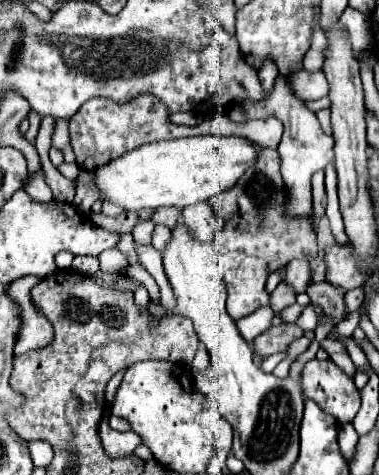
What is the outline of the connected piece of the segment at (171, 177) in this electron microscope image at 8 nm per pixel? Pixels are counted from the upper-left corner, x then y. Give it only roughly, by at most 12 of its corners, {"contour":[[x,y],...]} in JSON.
{"contour":[[237,136],[149,142],[93,170],[129,212],[209,202],[255,164]]}

